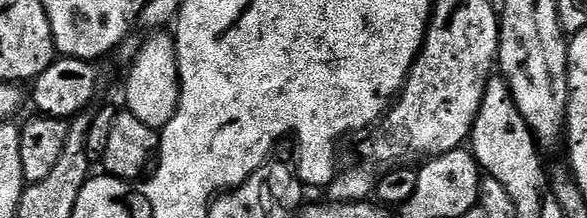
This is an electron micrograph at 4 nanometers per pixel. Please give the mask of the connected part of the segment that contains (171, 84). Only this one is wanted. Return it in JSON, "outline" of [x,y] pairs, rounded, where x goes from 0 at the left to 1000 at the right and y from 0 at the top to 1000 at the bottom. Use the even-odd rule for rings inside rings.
{"outline":[[[262,151],[254,183],[244,193],[233,261],[220,294],[221,330],[215,344],[213,505],[232,537],[232,555],[245,555],[245,573],[274,592],[293,555],[303,514],[307,390],[303,385],[303,271],[298,261],[296,165],[290,151]]]}

